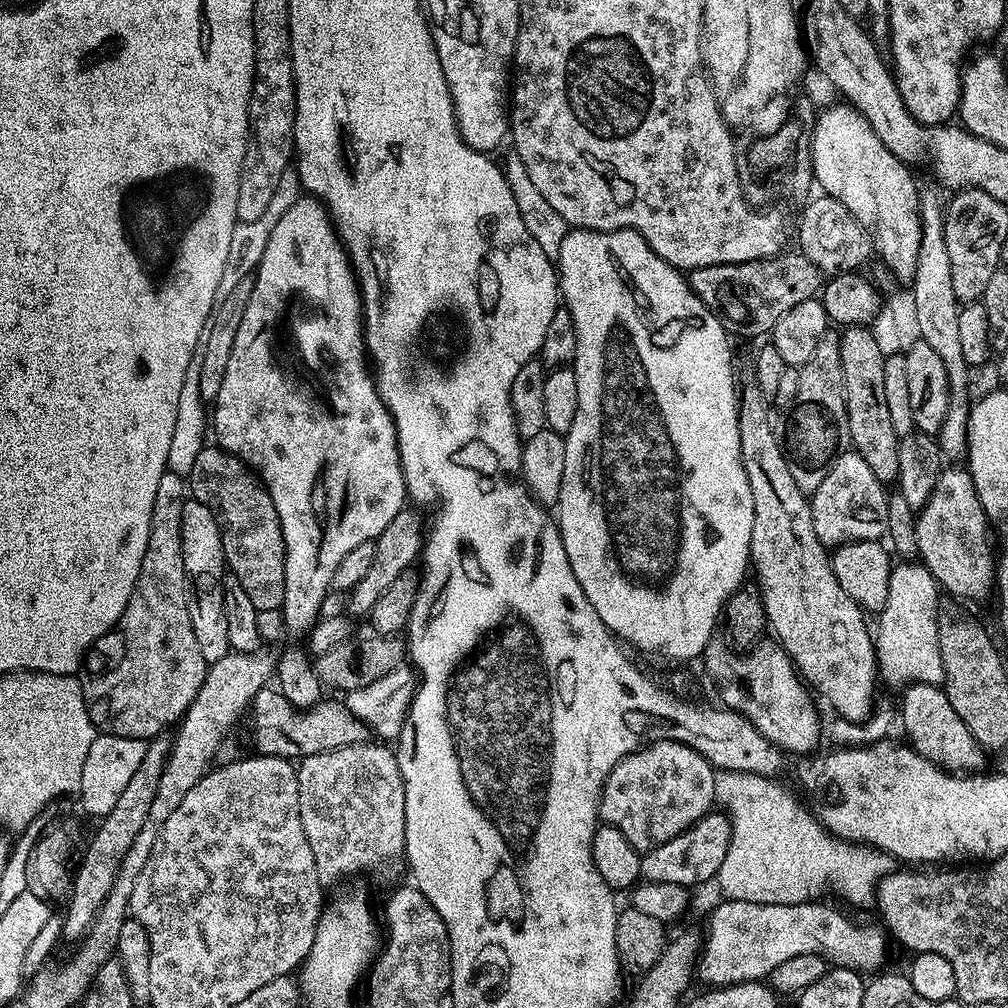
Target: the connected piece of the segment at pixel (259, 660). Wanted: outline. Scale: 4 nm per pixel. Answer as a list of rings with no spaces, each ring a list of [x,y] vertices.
[[[264,646],[255,652],[229,651],[218,662],[209,665],[194,702],[181,716],[175,729],[176,736],[173,735],[172,748],[166,766],[159,776],[157,793],[150,802],[149,813],[146,814],[144,824],[152,824],[152,828],[161,832],[162,826],[166,824],[170,815],[178,810],[179,803],[186,798],[186,794],[198,784],[211,767],[213,763],[211,760],[222,738],[235,724],[242,710],[245,711],[251,705],[252,699],[257,696],[258,690],[267,687],[273,679],[281,653],[281,649],[276,646]]]

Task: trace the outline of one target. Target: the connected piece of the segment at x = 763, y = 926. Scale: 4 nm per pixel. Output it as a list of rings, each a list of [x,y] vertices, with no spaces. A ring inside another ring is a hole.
[[[720,902],[708,920],[708,933],[705,931],[702,936],[702,947],[698,952],[698,976],[700,972],[708,986],[760,982],[771,977],[774,966],[797,954],[818,954],[837,968],[865,970],[878,967],[884,960],[884,951],[889,944],[885,933],[879,927],[863,928],[860,924],[851,924],[838,909],[824,903]]]

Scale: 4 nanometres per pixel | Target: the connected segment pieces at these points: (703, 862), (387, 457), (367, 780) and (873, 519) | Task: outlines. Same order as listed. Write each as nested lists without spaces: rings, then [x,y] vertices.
[[[711,810],[682,834],[670,838],[670,842],[643,853],[640,857],[641,877],[647,882],[670,882],[685,886],[711,881],[722,866],[722,858],[726,856],[731,833],[731,820],[723,811]]]
[[[301,195],[278,218],[278,226],[270,234],[270,242],[266,242],[266,250],[262,254],[252,280],[250,302],[246,302],[246,314],[242,314],[242,322],[238,326],[238,335],[234,338],[234,350],[230,350],[230,362],[226,365],[226,378],[222,378],[222,390],[218,390],[218,398],[214,402],[216,413],[211,413],[210,424],[216,427],[219,447],[231,456],[236,456],[258,473],[263,485],[268,489],[274,502],[274,510],[278,510],[278,522],[284,539],[284,606],[282,615],[284,626],[289,633],[303,637],[317,624],[320,618],[320,607],[323,599],[332,588],[334,569],[354,546],[362,546],[367,540],[375,541],[377,536],[394,522],[394,518],[406,507],[404,491],[404,475],[400,466],[400,455],[396,446],[396,428],[377,394],[370,364],[366,359],[364,346],[364,321],[360,303],[360,285],[352,271],[352,262],[344,251],[332,226],[332,218],[328,209],[315,196]]]
[[[365,742],[342,746],[322,754],[310,754],[299,761],[296,777],[298,778],[298,802],[300,803],[302,830],[306,830],[306,842],[310,842],[310,851],[314,853],[314,866],[318,866],[318,878],[321,885],[329,886],[328,884],[336,884],[339,880],[348,880],[351,876],[360,875],[385,876],[388,880],[399,878],[404,860],[404,783],[400,778],[396,753],[391,747],[380,742]]]
[[[846,450],[832,463],[830,474],[822,478],[822,486],[811,493],[810,503],[814,518],[814,534],[818,534],[820,543],[825,546],[851,544],[854,540],[880,540],[887,529],[887,502],[889,493],[885,485],[874,476],[873,471],[855,450]]]

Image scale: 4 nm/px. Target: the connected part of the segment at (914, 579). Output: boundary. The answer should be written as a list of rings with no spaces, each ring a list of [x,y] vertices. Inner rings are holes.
[[[919,562],[897,563],[891,572],[886,605],[880,610],[874,630],[879,677],[892,684],[943,685],[945,670],[940,654],[938,594],[940,587],[927,567]]]

